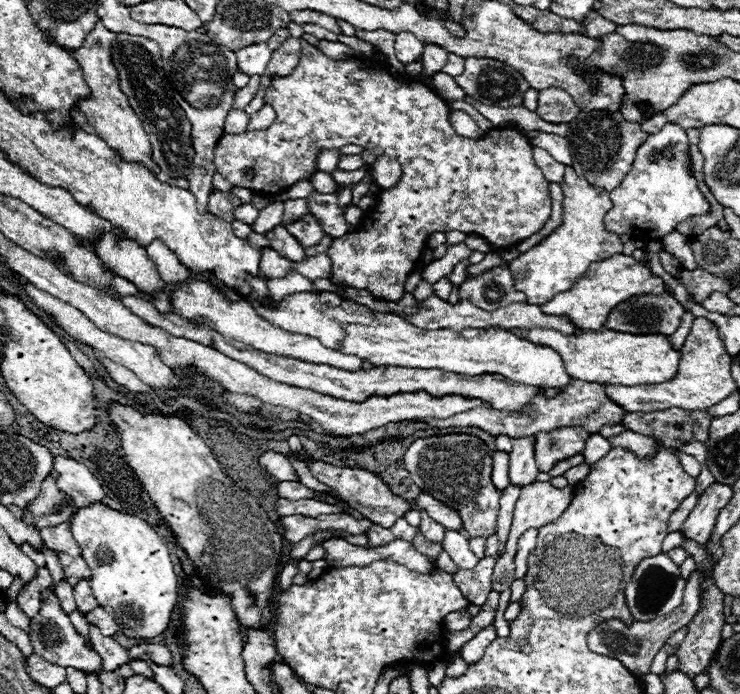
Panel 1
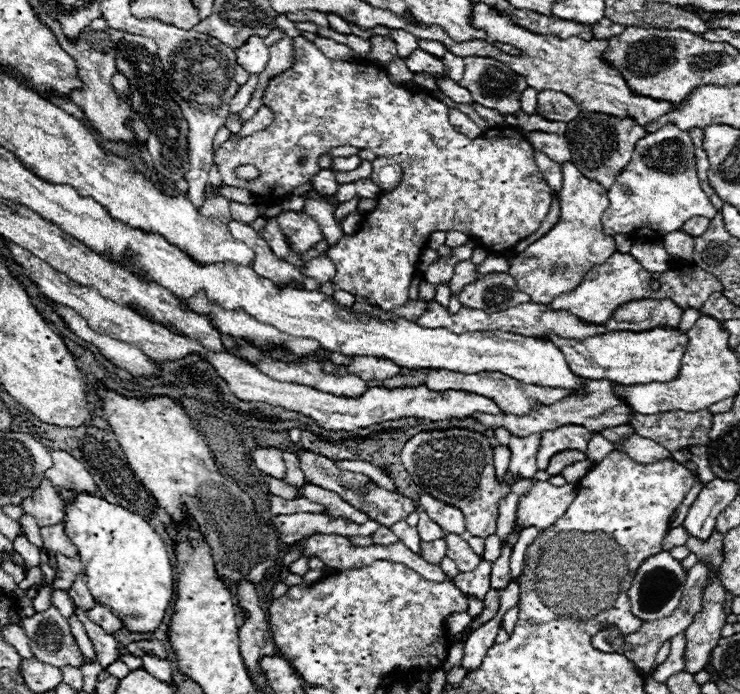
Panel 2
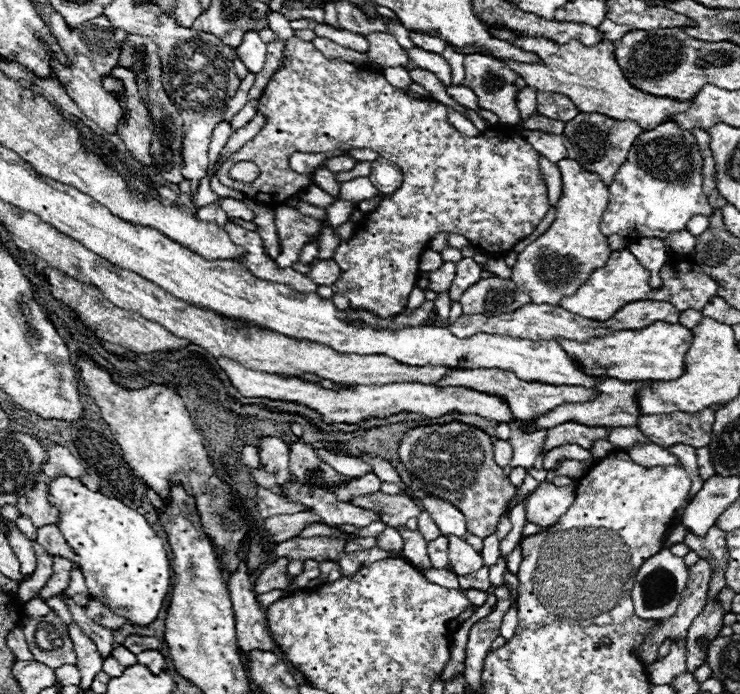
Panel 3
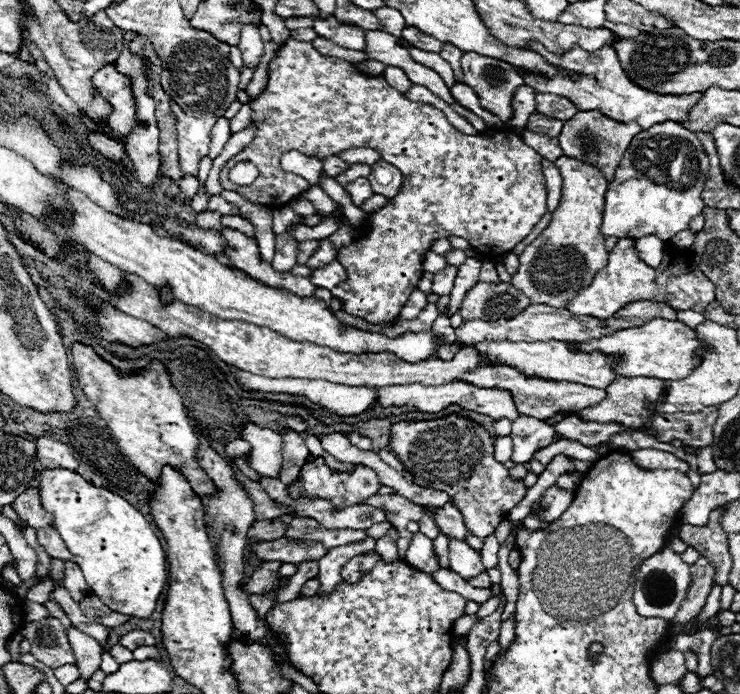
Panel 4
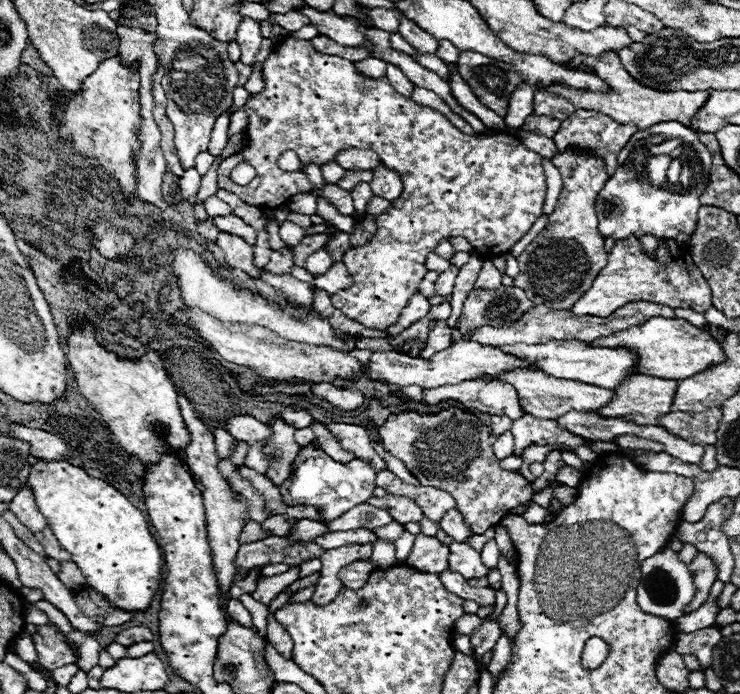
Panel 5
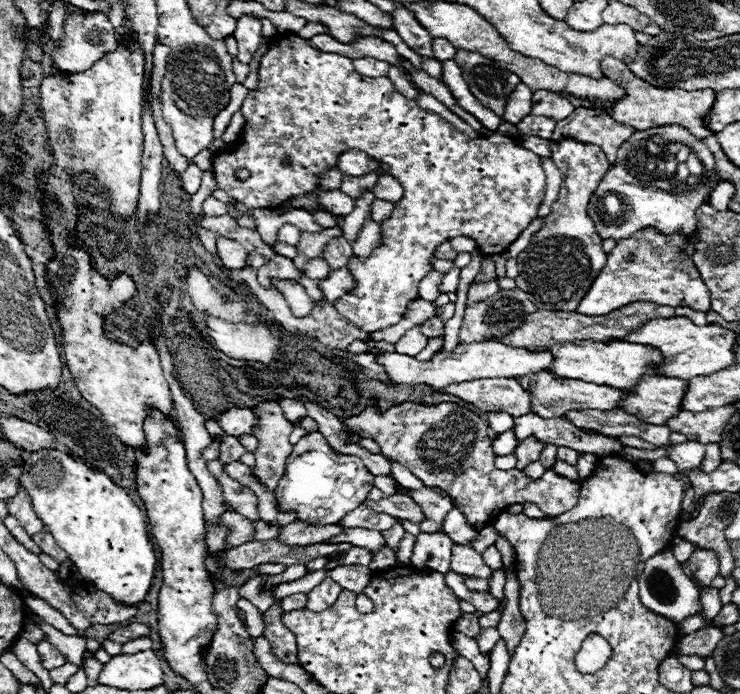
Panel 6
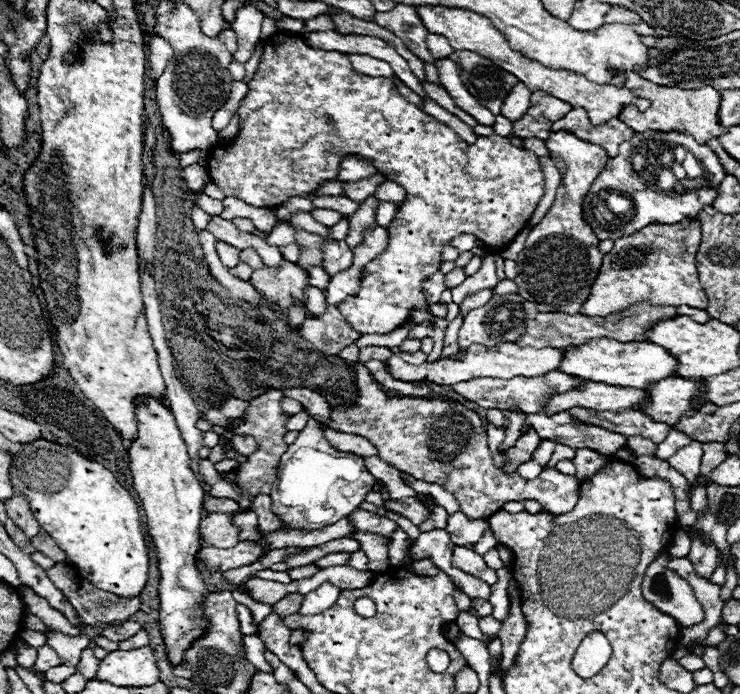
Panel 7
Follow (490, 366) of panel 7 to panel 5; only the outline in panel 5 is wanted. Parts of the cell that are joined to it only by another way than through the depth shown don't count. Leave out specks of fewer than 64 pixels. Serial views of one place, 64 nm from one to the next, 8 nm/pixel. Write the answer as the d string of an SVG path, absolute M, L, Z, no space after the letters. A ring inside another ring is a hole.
M460 340L454 346L436 352L430 360L422 360L422 358L412 358L408 354L400 354L400 352L374 352L370 358L370 378L372 380L382 380L388 384L398 384L398 386L424 386L424 388L438 388L444 384L458 384L464 380L474 380L480 376L498 376L504 372L512 372L512 370L528 370L532 368L528 360L524 358L516 358L512 354L504 354L498 346L484 346L478 342L466 342Z

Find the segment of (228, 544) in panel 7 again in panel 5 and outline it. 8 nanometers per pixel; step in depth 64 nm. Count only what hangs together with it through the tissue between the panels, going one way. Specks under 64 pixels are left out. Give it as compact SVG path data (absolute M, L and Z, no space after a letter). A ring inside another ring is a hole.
M246 522L244 524L244 528L242 528L242 532L240 532L240 544L246 544L246 542L252 542L252 540L260 540L260 538L264 538L266 534L264 534L264 530L260 528L260 524L258 522Z

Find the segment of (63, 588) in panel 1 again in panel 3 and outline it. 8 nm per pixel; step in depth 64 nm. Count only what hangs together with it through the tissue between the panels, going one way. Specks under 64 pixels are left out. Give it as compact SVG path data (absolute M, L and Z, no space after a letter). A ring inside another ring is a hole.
M52 596L52 598L48 598L48 600L46 600L46 604L50 606L50 610L52 610L52 612L56 612L56 614L62 618L62 622L64 622L64 624L70 624L70 622L72 622L70 612L68 612L68 608L66 608L64 600L60 600L58 596Z

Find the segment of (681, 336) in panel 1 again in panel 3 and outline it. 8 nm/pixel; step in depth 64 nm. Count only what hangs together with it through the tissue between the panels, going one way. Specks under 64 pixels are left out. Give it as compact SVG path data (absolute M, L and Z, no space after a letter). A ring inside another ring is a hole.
M698 310L680 312L680 322L684 322L684 326L688 326L688 328L694 328L700 320L702 320L702 314Z

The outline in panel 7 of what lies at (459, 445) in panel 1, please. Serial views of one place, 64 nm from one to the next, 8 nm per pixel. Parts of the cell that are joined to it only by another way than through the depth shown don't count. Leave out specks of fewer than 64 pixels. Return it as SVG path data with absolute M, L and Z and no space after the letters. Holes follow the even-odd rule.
M352 364L348 370L354 374L358 400L334 406L328 426L338 432L368 438L378 448L378 456L392 468L406 472L416 480L440 484L444 490L454 494L460 504L460 512L468 518L490 518L502 510L502 504L522 502L528 498L538 500L542 510L550 514L566 514L576 506L580 486L576 476L544 468L538 478L524 480L518 474L504 474L496 468L488 450L486 424L466 406L446 400L434 400L434 404L430 404L426 398L408 396L388 398L364 364Z

